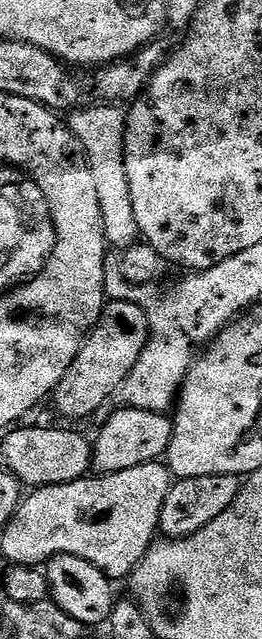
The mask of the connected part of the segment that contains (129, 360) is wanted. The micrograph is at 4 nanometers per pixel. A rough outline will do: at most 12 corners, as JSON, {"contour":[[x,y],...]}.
{"contour":[[109,301],[56,386],[64,418],[88,418],[138,364],[148,314]]}

